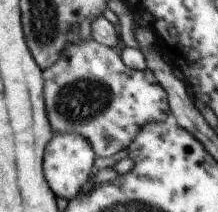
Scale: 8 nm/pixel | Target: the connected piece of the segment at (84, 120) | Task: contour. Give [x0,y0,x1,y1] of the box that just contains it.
[44,39,172,157]

